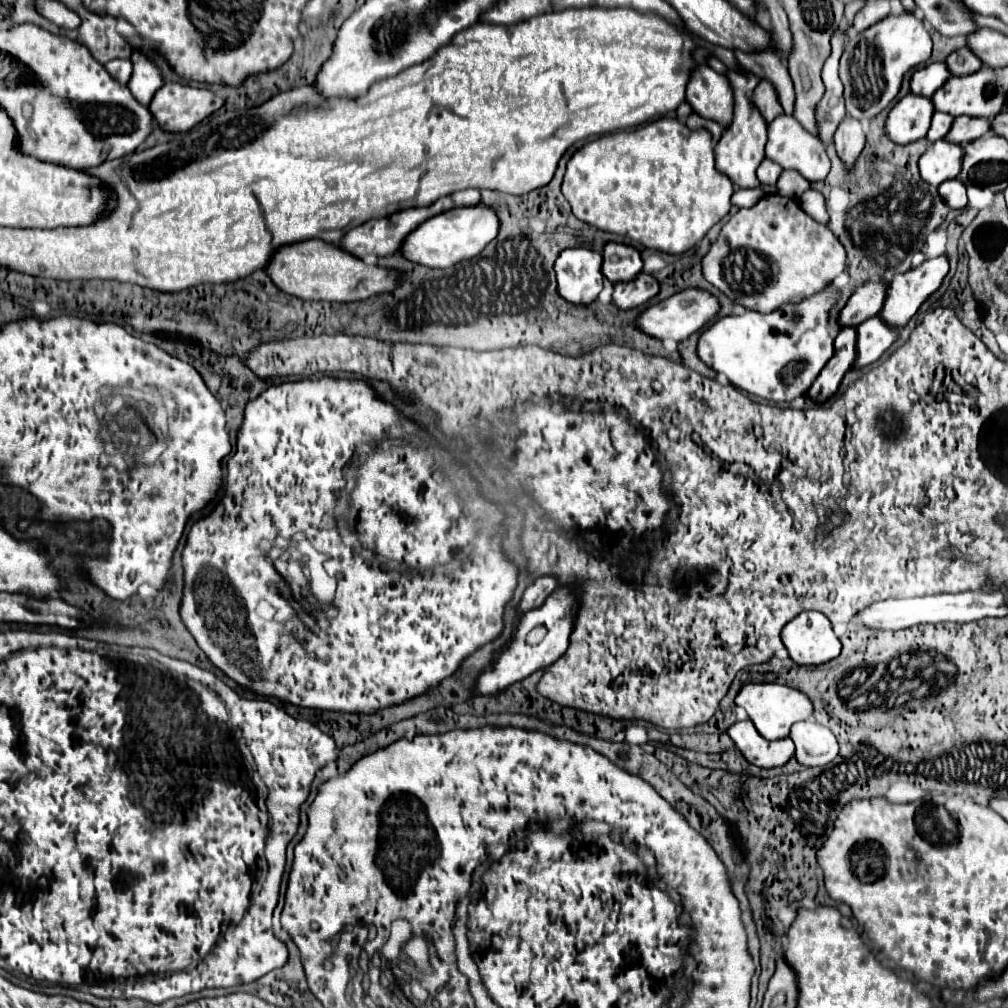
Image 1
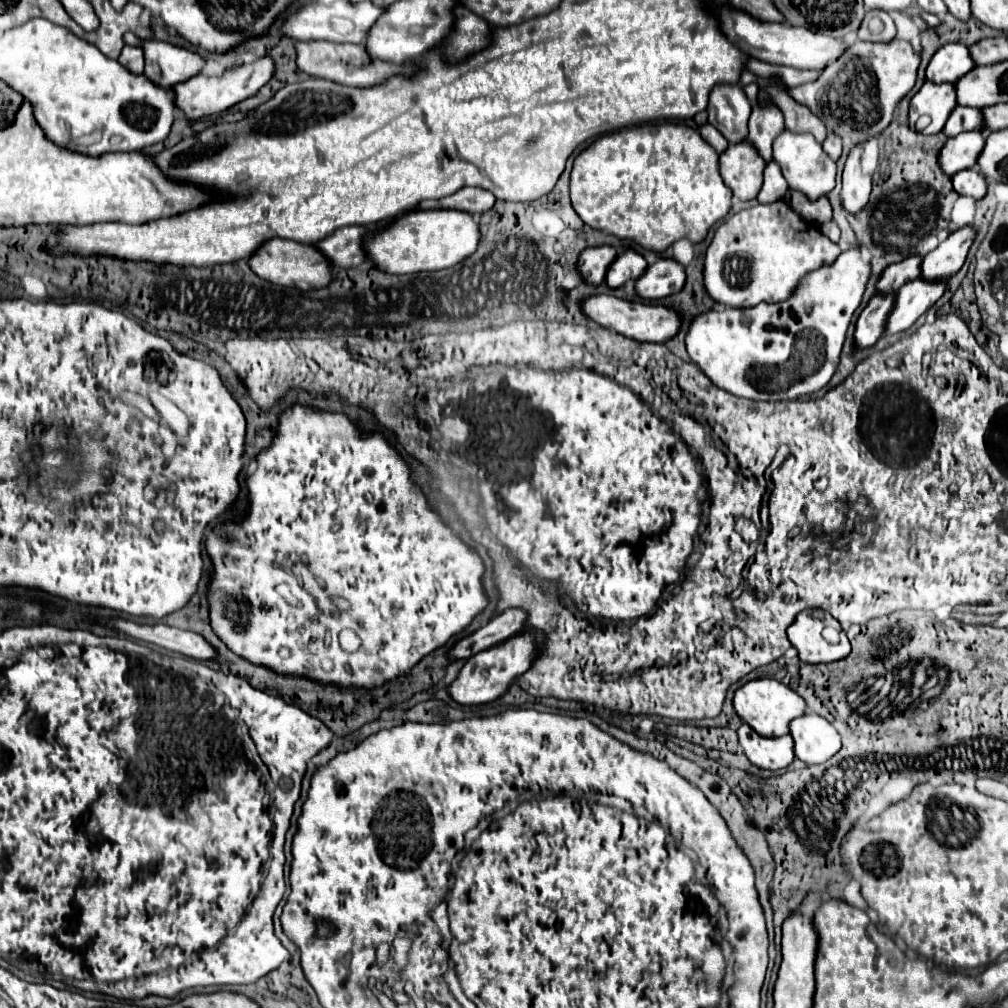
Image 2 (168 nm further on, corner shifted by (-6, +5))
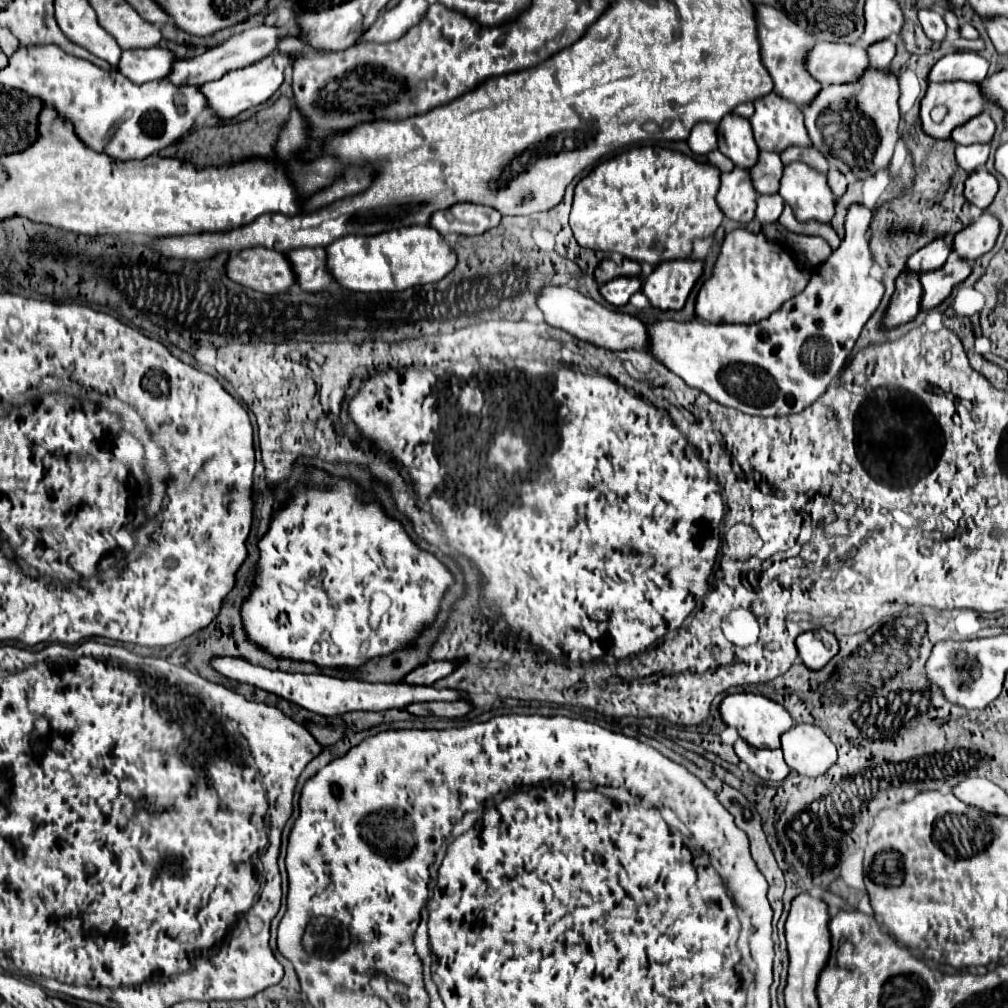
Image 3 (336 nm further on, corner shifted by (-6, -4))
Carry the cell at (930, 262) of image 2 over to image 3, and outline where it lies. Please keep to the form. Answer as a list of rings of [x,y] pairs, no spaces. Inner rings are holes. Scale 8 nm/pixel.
[[[982,213],[976,221],[972,221],[954,235],[954,253],[962,255],[962,259],[974,261],[994,247],[998,233],[998,217],[992,213]]]

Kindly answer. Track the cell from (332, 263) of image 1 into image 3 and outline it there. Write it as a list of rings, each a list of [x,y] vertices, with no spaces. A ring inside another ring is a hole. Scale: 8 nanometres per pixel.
[[[252,247],[230,255],[224,269],[234,283],[266,295],[288,291],[294,285],[288,259],[266,247]]]

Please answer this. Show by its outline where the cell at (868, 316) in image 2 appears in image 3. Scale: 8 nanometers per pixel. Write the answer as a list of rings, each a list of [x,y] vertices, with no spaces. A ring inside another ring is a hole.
[[[908,269],[902,271],[902,275],[896,279],[896,291],[886,311],[884,327],[896,327],[914,319],[920,311],[920,301],[922,301],[920,273]]]

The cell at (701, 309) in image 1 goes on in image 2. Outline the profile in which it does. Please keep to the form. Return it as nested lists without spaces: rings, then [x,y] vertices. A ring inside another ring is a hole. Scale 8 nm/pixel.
[[[598,294],[594,298],[588,298],[582,304],[586,316],[596,322],[602,328],[612,328],[622,336],[638,338],[642,342],[666,342],[674,338],[682,328],[682,316],[676,308],[668,308],[662,304],[642,304],[642,302],[628,302],[616,296]]]

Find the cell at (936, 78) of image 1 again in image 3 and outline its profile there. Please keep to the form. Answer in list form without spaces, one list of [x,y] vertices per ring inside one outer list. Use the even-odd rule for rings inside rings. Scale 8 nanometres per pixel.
[[[974,51],[950,53],[934,65],[934,69],[930,71],[930,81],[944,83],[954,79],[966,79],[966,81],[982,83],[988,75],[988,67],[990,63]]]

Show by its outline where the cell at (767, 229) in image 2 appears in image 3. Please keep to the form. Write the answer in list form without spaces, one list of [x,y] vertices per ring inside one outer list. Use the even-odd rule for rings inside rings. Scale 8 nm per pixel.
[[[742,227],[734,229],[722,243],[722,253],[716,261],[714,275],[698,291],[696,317],[716,325],[758,323],[780,309],[784,301],[800,293],[808,279],[810,273],[798,269],[790,249],[780,243],[770,243],[762,233],[754,235]]]

